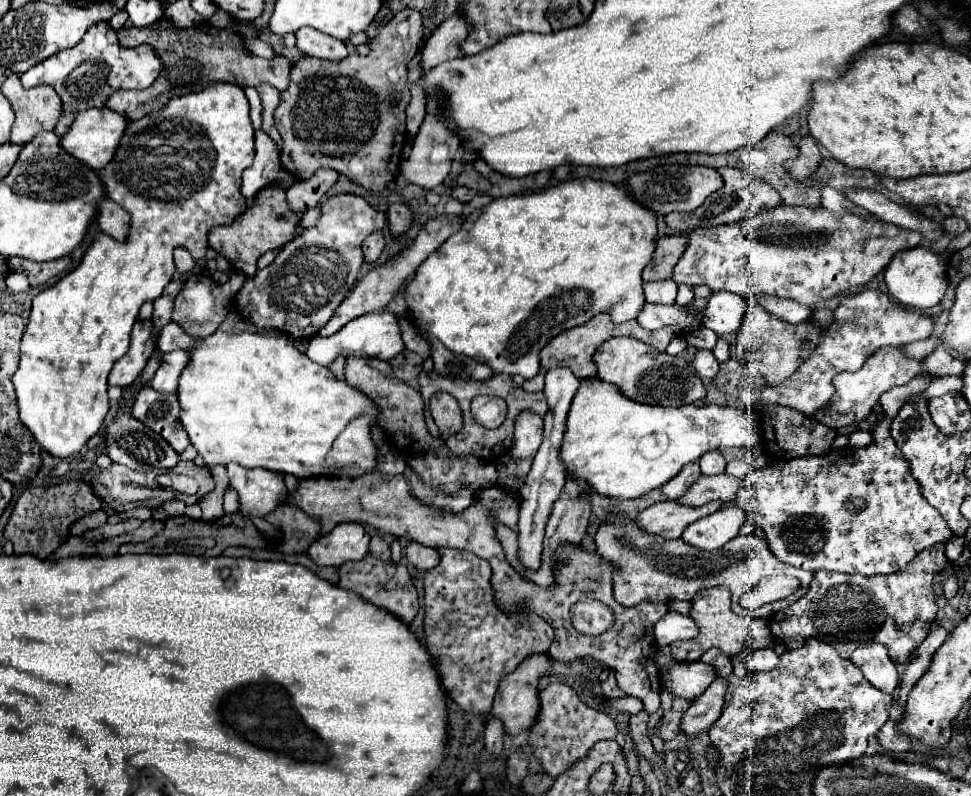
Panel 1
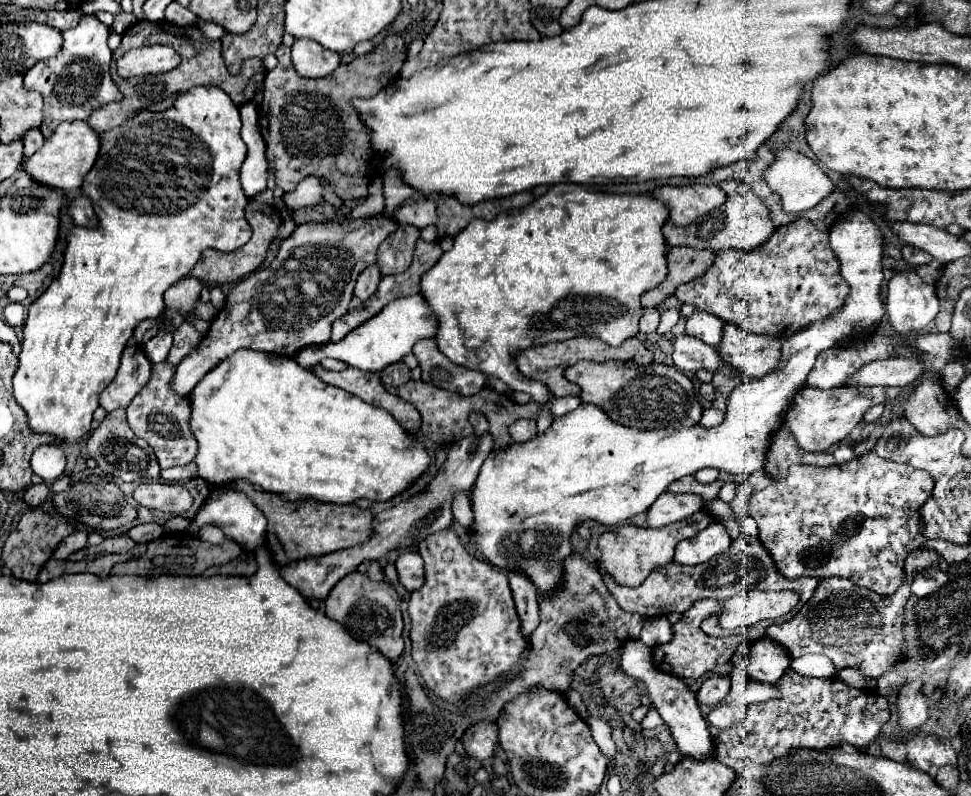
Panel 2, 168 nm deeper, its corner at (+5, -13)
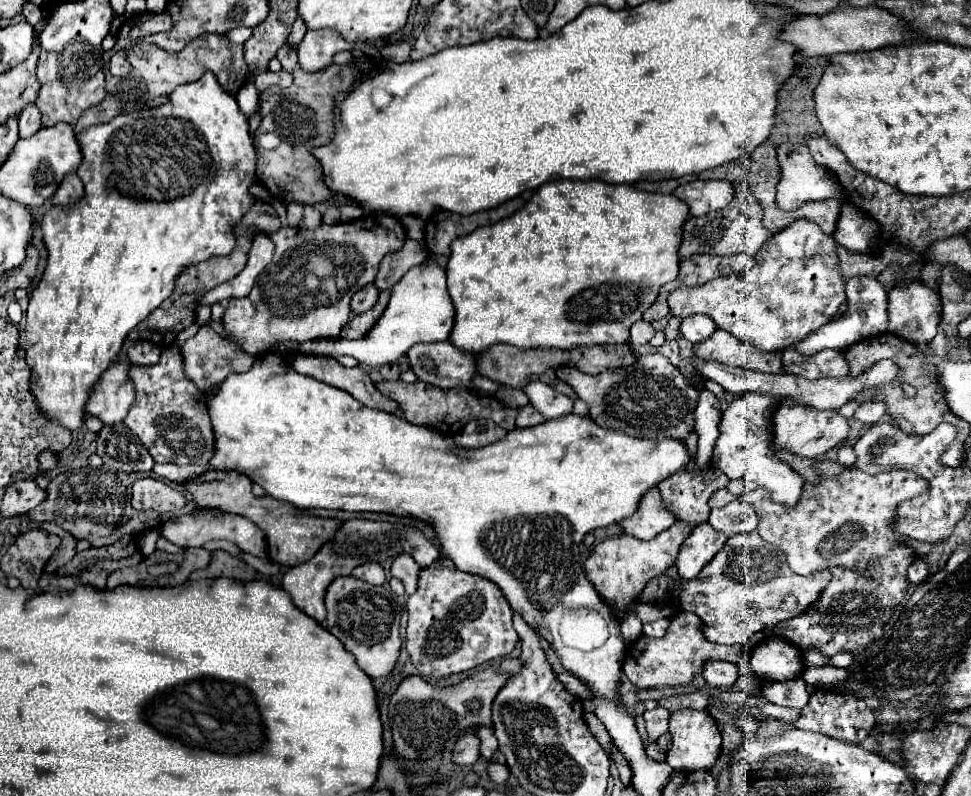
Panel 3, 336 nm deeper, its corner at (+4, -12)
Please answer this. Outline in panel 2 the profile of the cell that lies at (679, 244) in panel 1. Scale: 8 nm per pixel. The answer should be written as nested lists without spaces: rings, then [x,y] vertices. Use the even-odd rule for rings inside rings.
[[[673,247],[667,255],[667,265],[669,265],[669,275],[661,287],[649,291],[643,295],[641,303],[645,309],[659,307],[667,297],[675,293],[675,289],[681,283],[689,283],[697,277],[701,277],[711,263],[715,261],[715,251],[699,251],[691,247]]]

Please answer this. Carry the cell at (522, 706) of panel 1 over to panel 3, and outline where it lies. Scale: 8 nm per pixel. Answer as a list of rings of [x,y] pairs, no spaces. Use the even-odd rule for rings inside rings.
[[[474,732],[462,736],[454,748],[454,762],[456,764],[474,764],[480,758],[480,738]]]

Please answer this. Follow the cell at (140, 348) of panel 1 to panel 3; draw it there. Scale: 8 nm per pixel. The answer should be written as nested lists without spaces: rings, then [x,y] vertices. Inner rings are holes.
[[[120,360],[106,370],[100,384],[94,388],[94,394],[90,394],[86,404],[88,414],[98,416],[104,424],[124,420],[134,402],[134,384],[128,378],[130,366],[128,360]]]

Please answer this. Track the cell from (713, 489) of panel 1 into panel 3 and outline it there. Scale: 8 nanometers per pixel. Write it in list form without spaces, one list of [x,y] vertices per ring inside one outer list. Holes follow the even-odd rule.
[[[650,490],[644,494],[636,514],[626,518],[620,526],[630,536],[636,536],[640,540],[650,540],[674,522],[676,518],[674,514],[670,514],[670,510],[666,510],[666,504],[662,502],[658,490]]]

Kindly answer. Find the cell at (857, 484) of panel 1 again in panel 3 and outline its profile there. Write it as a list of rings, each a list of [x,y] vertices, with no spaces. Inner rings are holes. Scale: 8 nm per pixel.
[[[856,466],[846,468],[838,478],[818,478],[818,484],[806,482],[802,488],[802,498],[798,500],[798,506],[782,506],[774,502],[762,488],[752,490],[746,496],[746,502],[756,510],[758,514],[758,534],[778,546],[786,558],[788,566],[802,576],[812,574],[814,570],[832,568],[832,566],[846,566],[850,570],[866,570],[866,562],[874,556],[888,554],[894,546],[894,542],[904,542],[906,538],[898,538],[894,530],[890,530],[890,522],[894,522],[894,510],[906,502],[916,498],[918,494],[926,492],[926,480],[918,478],[914,472],[908,470],[890,470],[876,476],[870,476]]]

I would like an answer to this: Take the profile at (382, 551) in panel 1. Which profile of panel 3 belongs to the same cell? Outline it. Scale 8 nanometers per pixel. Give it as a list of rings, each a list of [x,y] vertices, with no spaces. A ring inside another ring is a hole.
[[[366,562],[362,566],[356,566],[356,570],[352,574],[360,580],[366,580],[366,582],[374,584],[374,586],[382,586],[386,582],[384,570],[378,562]]]

